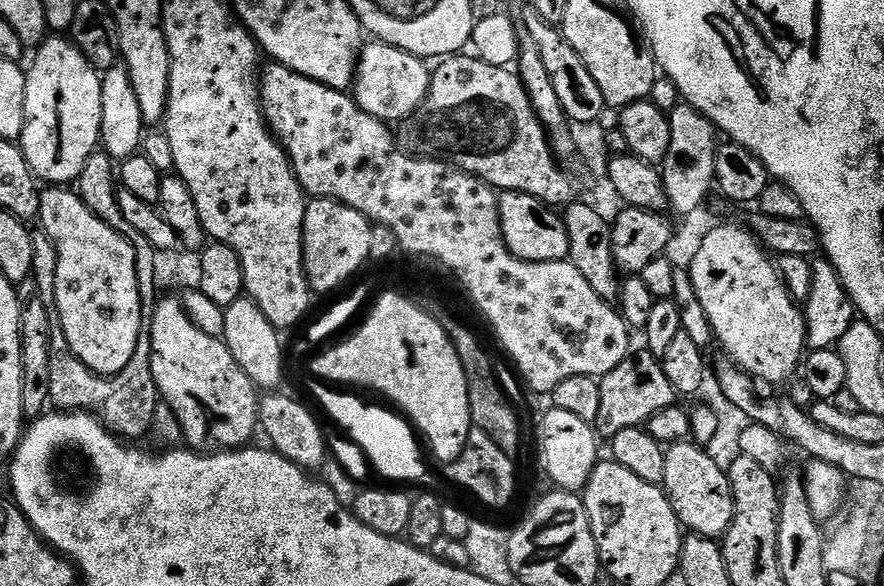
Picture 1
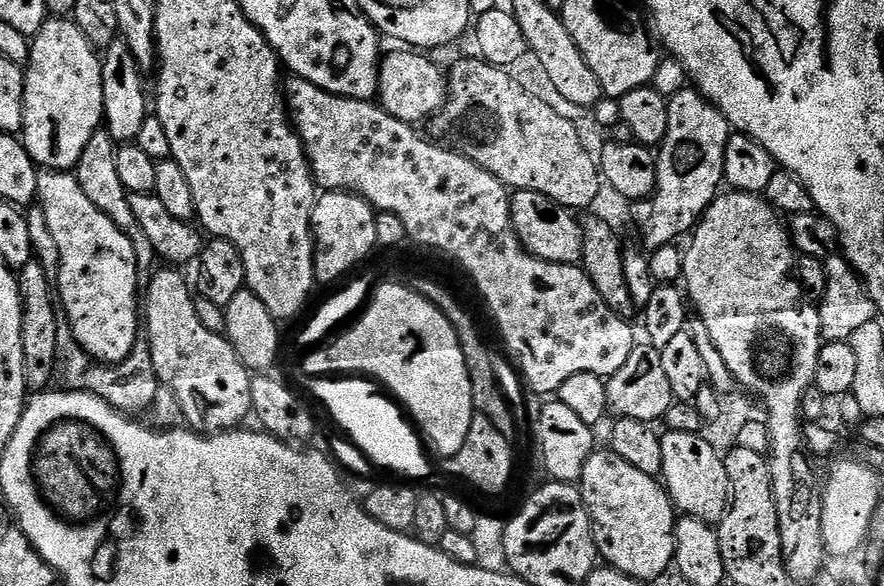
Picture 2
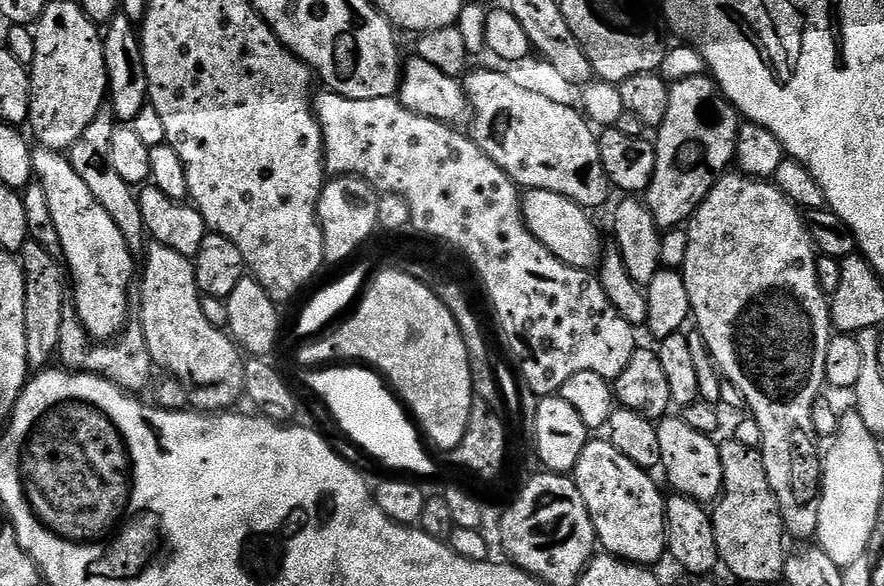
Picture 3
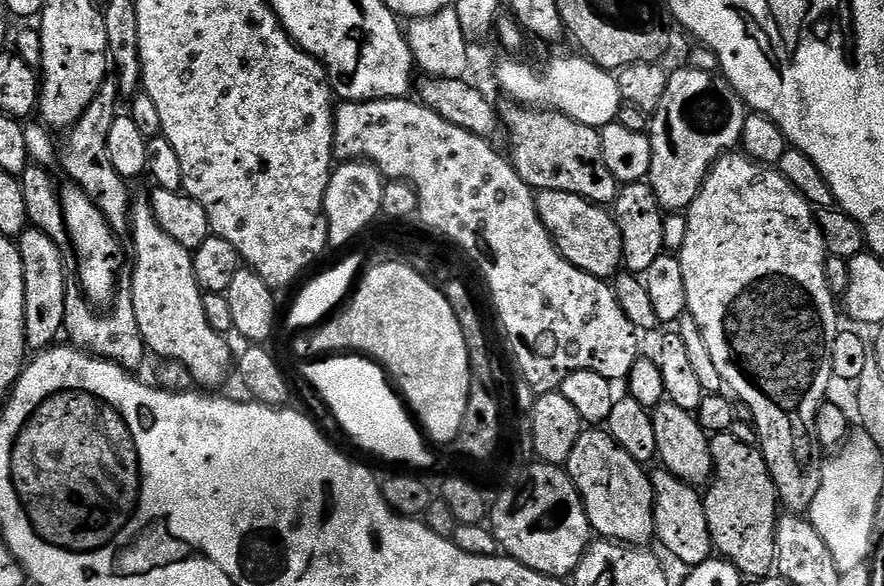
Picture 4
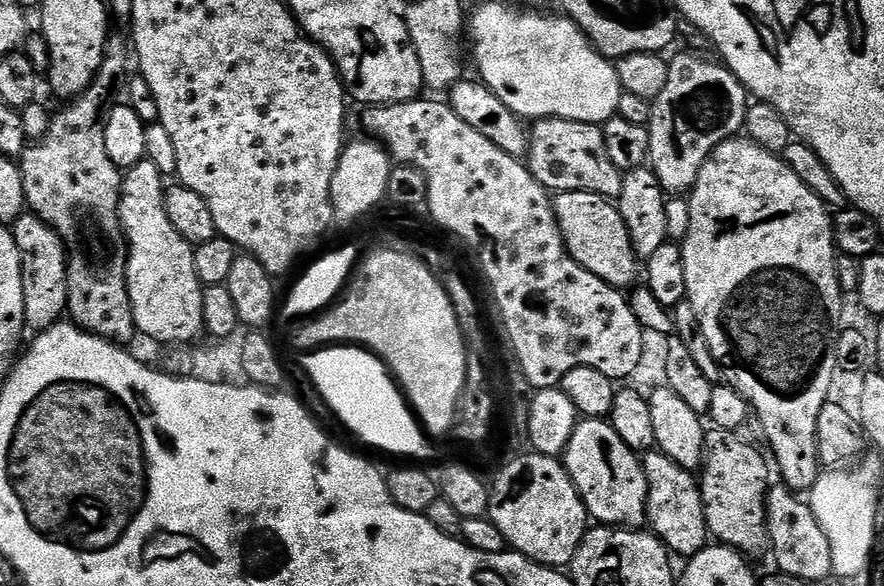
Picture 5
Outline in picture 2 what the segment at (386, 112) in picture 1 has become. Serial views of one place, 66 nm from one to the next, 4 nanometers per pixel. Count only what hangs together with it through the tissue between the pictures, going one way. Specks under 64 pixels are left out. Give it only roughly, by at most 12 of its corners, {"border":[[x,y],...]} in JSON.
{"border":[[416,50],[380,62],[378,103],[416,126],[448,98],[442,68]]}

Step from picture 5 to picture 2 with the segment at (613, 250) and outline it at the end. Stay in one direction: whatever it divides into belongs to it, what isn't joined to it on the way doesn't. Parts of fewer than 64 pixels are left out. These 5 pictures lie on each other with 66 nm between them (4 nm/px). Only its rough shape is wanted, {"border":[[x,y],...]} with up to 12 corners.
{"border":[[516,190],[512,225],[530,255],[579,265],[584,229],[546,194]]}

